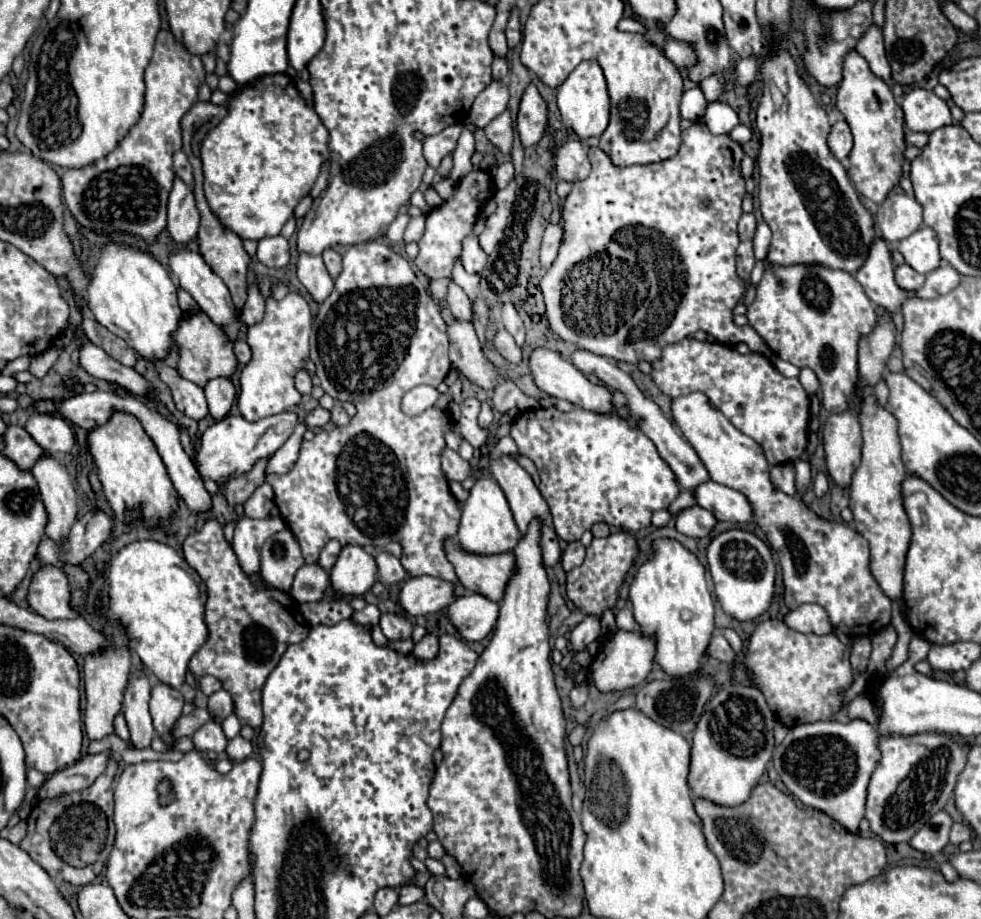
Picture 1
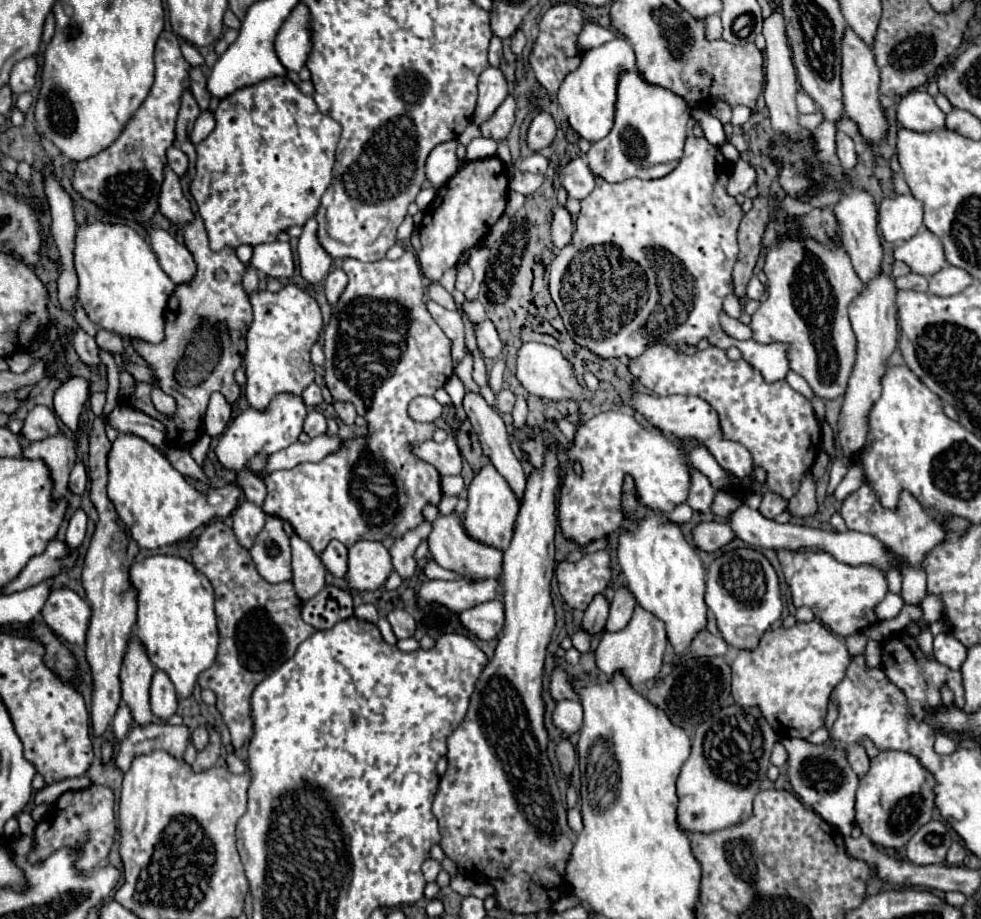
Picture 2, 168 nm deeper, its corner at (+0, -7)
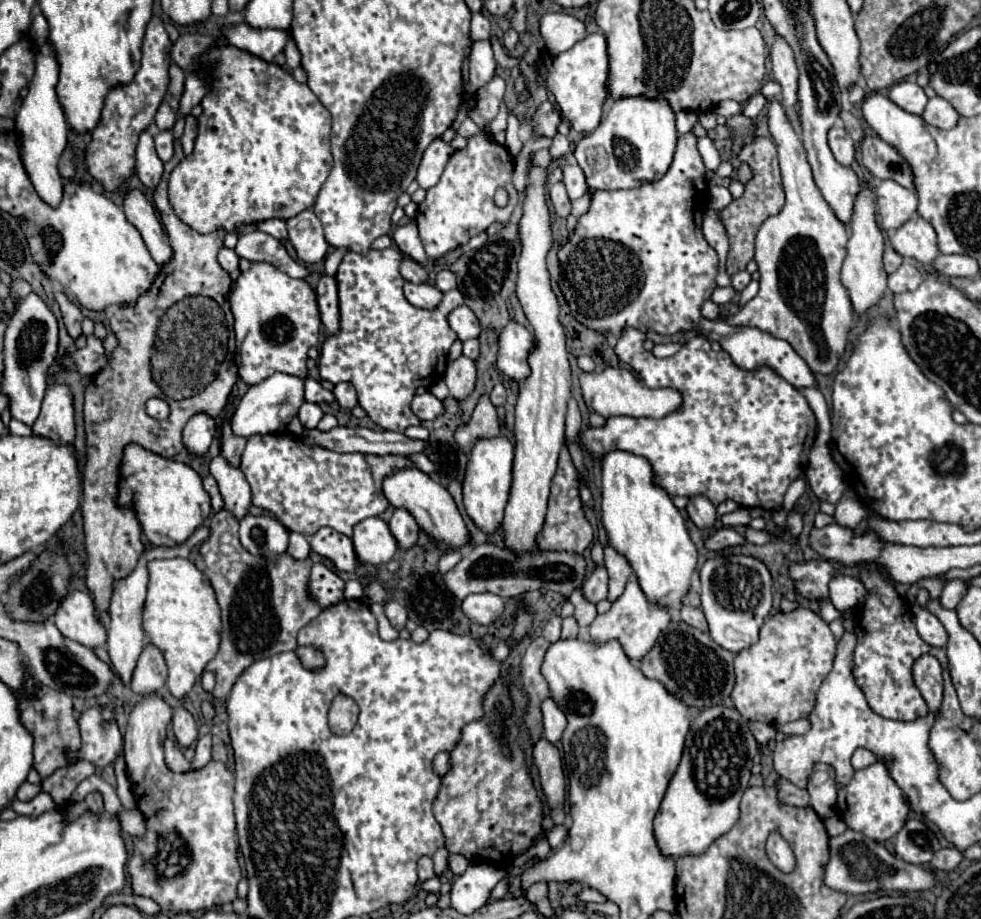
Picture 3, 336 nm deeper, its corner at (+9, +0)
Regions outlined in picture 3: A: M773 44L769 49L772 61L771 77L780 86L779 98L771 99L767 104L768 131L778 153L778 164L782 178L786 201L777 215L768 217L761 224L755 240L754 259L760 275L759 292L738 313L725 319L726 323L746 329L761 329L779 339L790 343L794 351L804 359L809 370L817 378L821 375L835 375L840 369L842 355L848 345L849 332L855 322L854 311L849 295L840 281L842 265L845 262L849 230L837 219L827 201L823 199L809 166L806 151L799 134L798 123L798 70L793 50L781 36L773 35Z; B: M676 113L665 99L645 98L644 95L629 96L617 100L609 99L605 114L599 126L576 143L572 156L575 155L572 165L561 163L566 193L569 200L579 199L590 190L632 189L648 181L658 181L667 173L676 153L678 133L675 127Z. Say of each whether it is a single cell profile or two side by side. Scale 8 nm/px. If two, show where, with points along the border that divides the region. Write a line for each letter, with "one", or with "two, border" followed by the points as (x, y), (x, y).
A: two, border (778, 98), (788, 118), (797, 127)
B: two, border (574, 162), (584, 174), (586, 184), (590, 189)

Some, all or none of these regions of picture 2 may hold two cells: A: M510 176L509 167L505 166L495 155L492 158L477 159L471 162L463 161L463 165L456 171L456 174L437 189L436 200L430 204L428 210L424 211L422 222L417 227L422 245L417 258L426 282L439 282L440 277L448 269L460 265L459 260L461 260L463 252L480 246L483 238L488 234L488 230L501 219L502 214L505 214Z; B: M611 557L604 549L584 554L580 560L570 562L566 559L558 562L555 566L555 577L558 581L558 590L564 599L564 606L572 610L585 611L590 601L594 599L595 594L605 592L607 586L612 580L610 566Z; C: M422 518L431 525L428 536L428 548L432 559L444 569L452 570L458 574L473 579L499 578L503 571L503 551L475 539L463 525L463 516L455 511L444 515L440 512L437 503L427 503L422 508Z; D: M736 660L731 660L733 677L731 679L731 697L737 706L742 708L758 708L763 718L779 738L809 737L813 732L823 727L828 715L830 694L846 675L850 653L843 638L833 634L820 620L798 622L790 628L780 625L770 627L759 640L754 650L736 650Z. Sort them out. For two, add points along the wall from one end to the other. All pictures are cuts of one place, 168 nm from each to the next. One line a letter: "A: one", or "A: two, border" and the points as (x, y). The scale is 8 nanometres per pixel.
A: one
B: one
C: one
D: one

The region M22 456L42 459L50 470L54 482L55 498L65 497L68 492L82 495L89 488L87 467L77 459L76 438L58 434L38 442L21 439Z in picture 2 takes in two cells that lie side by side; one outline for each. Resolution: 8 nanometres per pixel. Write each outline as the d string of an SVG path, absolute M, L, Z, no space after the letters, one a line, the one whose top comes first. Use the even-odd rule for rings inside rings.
M58 434L48 436L38 442L27 442L21 439L22 456L31 459L42 459L50 470L54 482L55 498L65 497L69 492L68 477L76 464L76 438Z
M77 460L74 468L68 477L69 492L77 495L82 495L85 489L89 488L89 475L87 474L87 467L82 461Z

